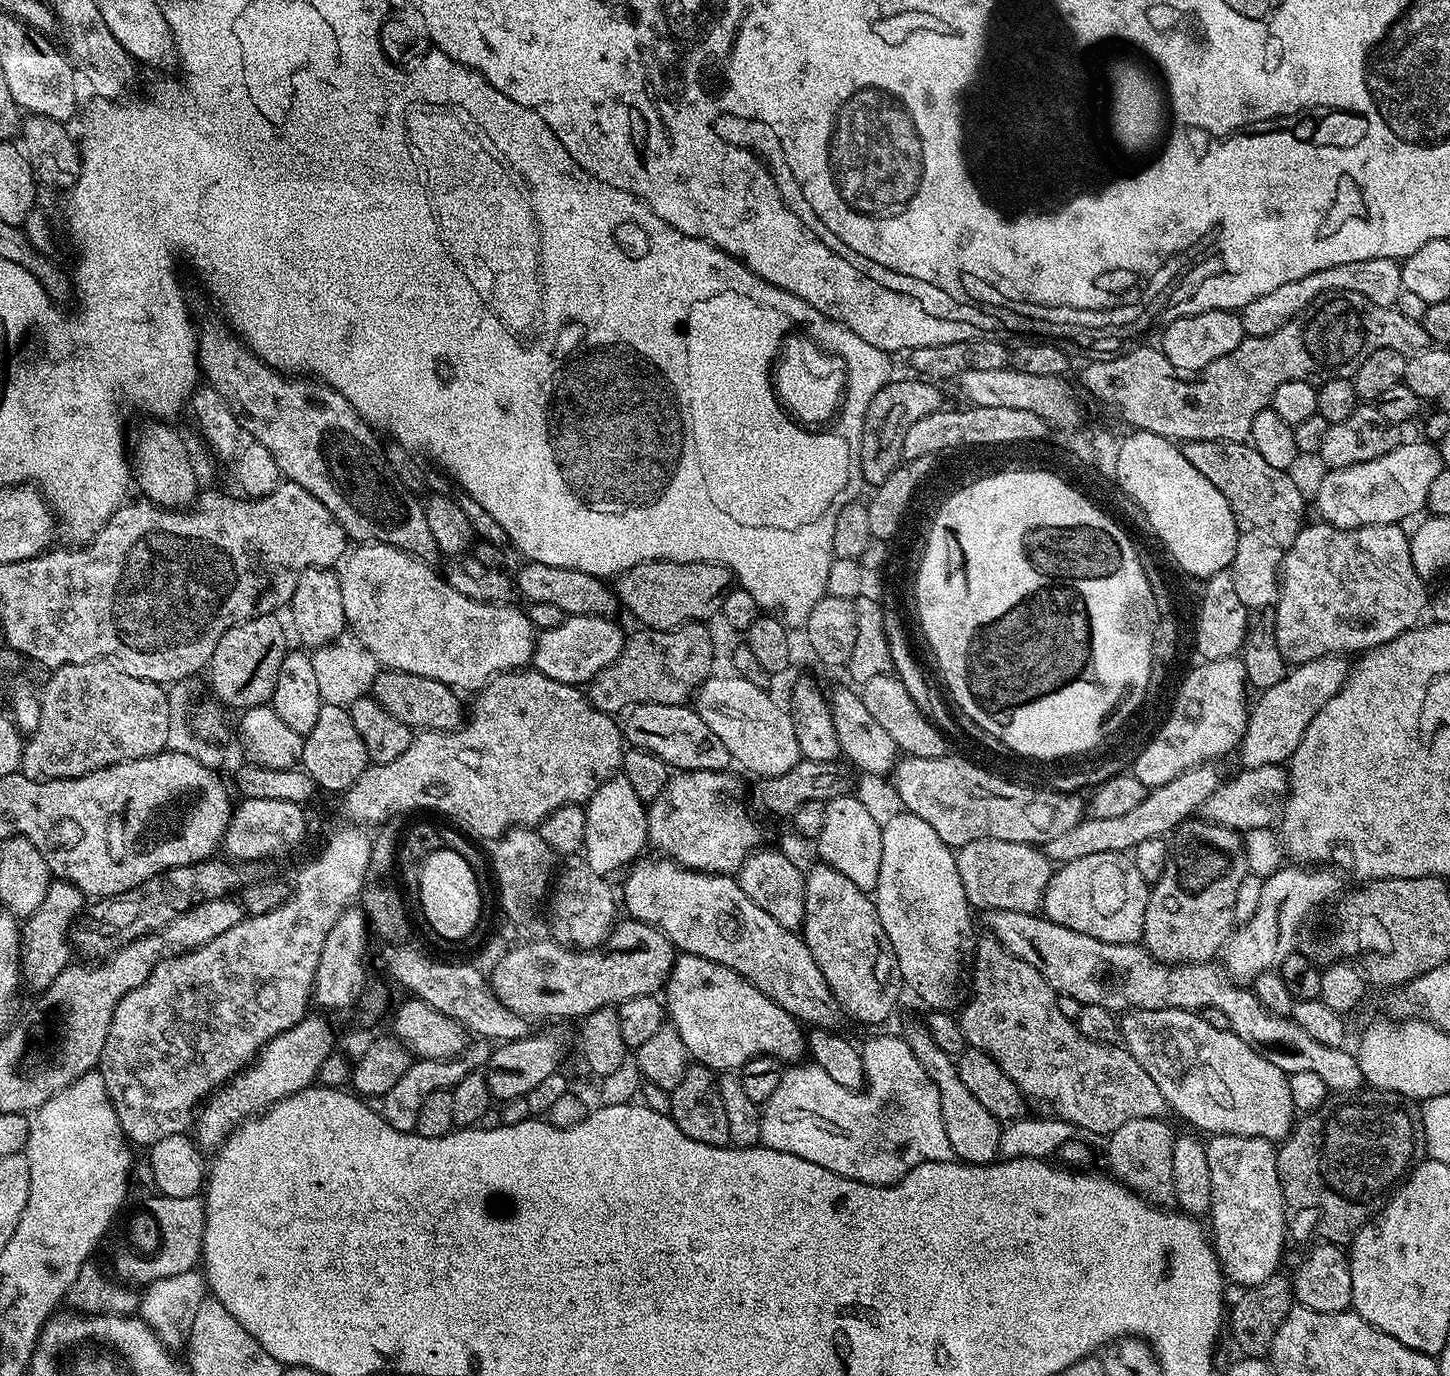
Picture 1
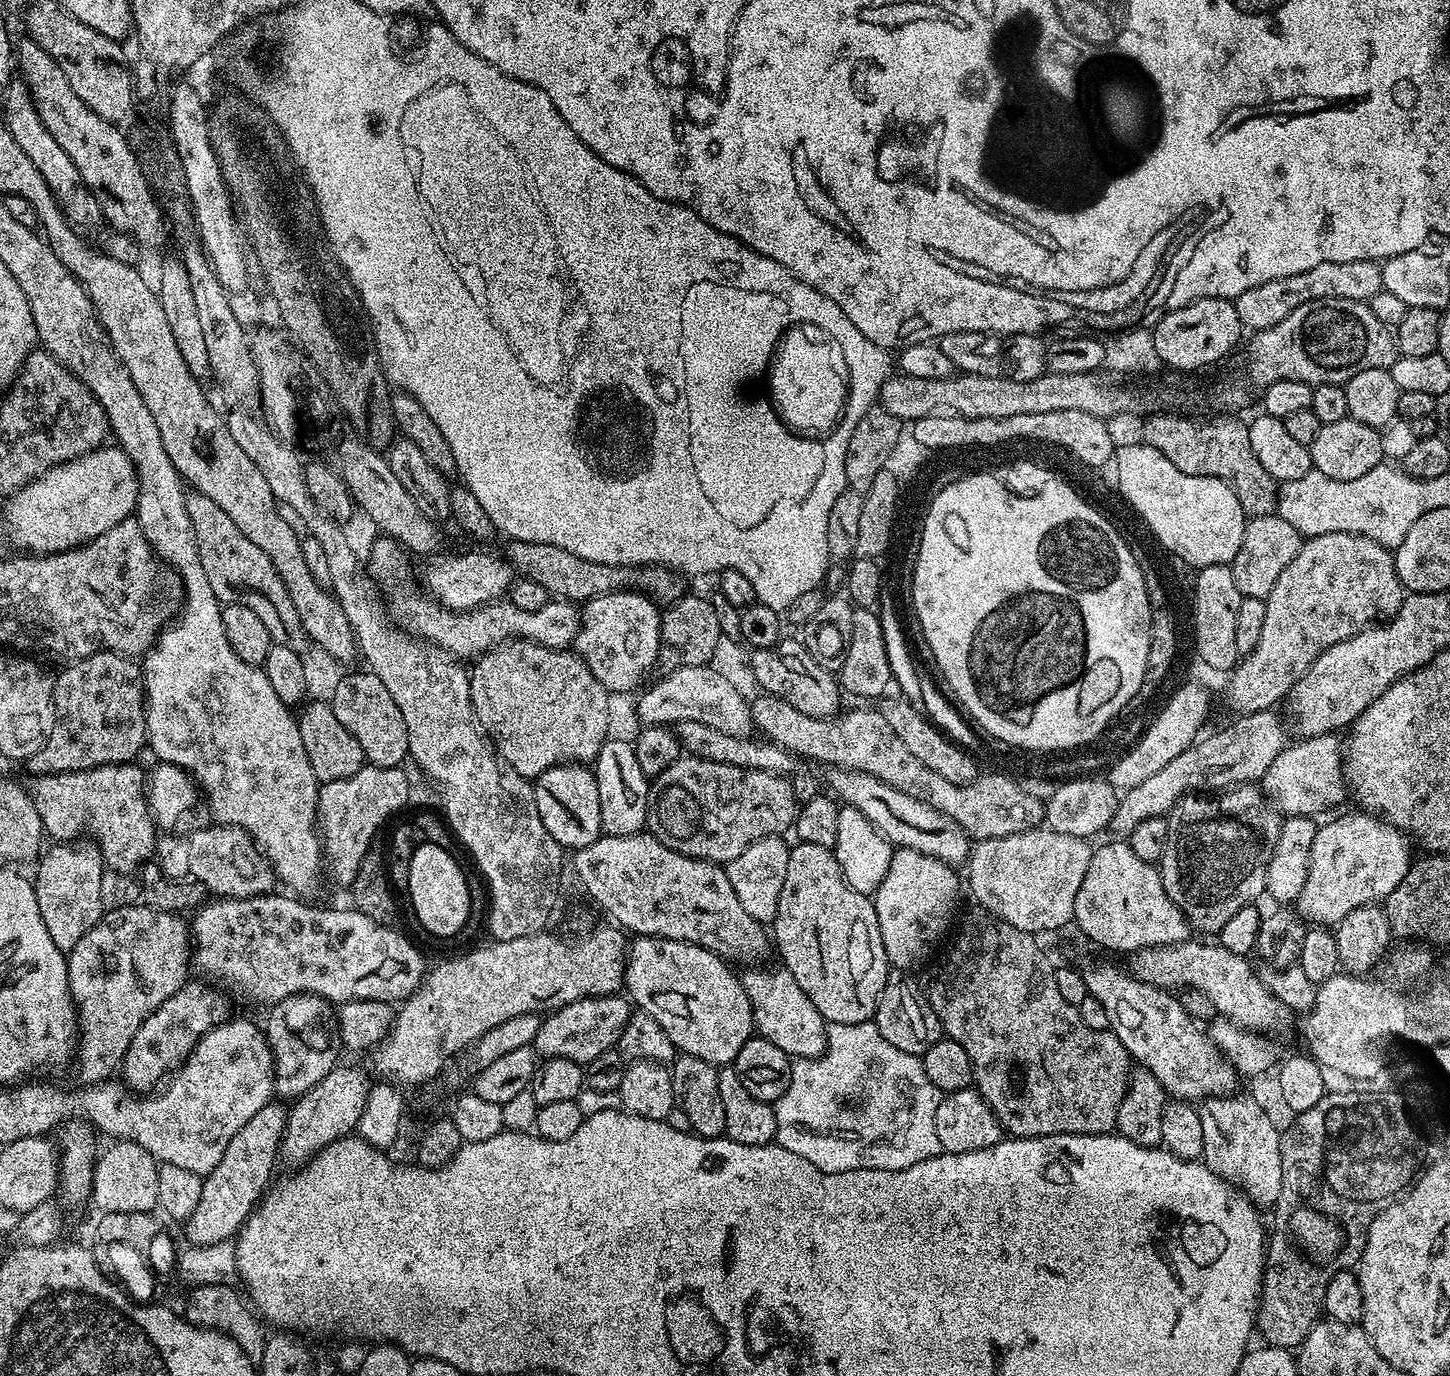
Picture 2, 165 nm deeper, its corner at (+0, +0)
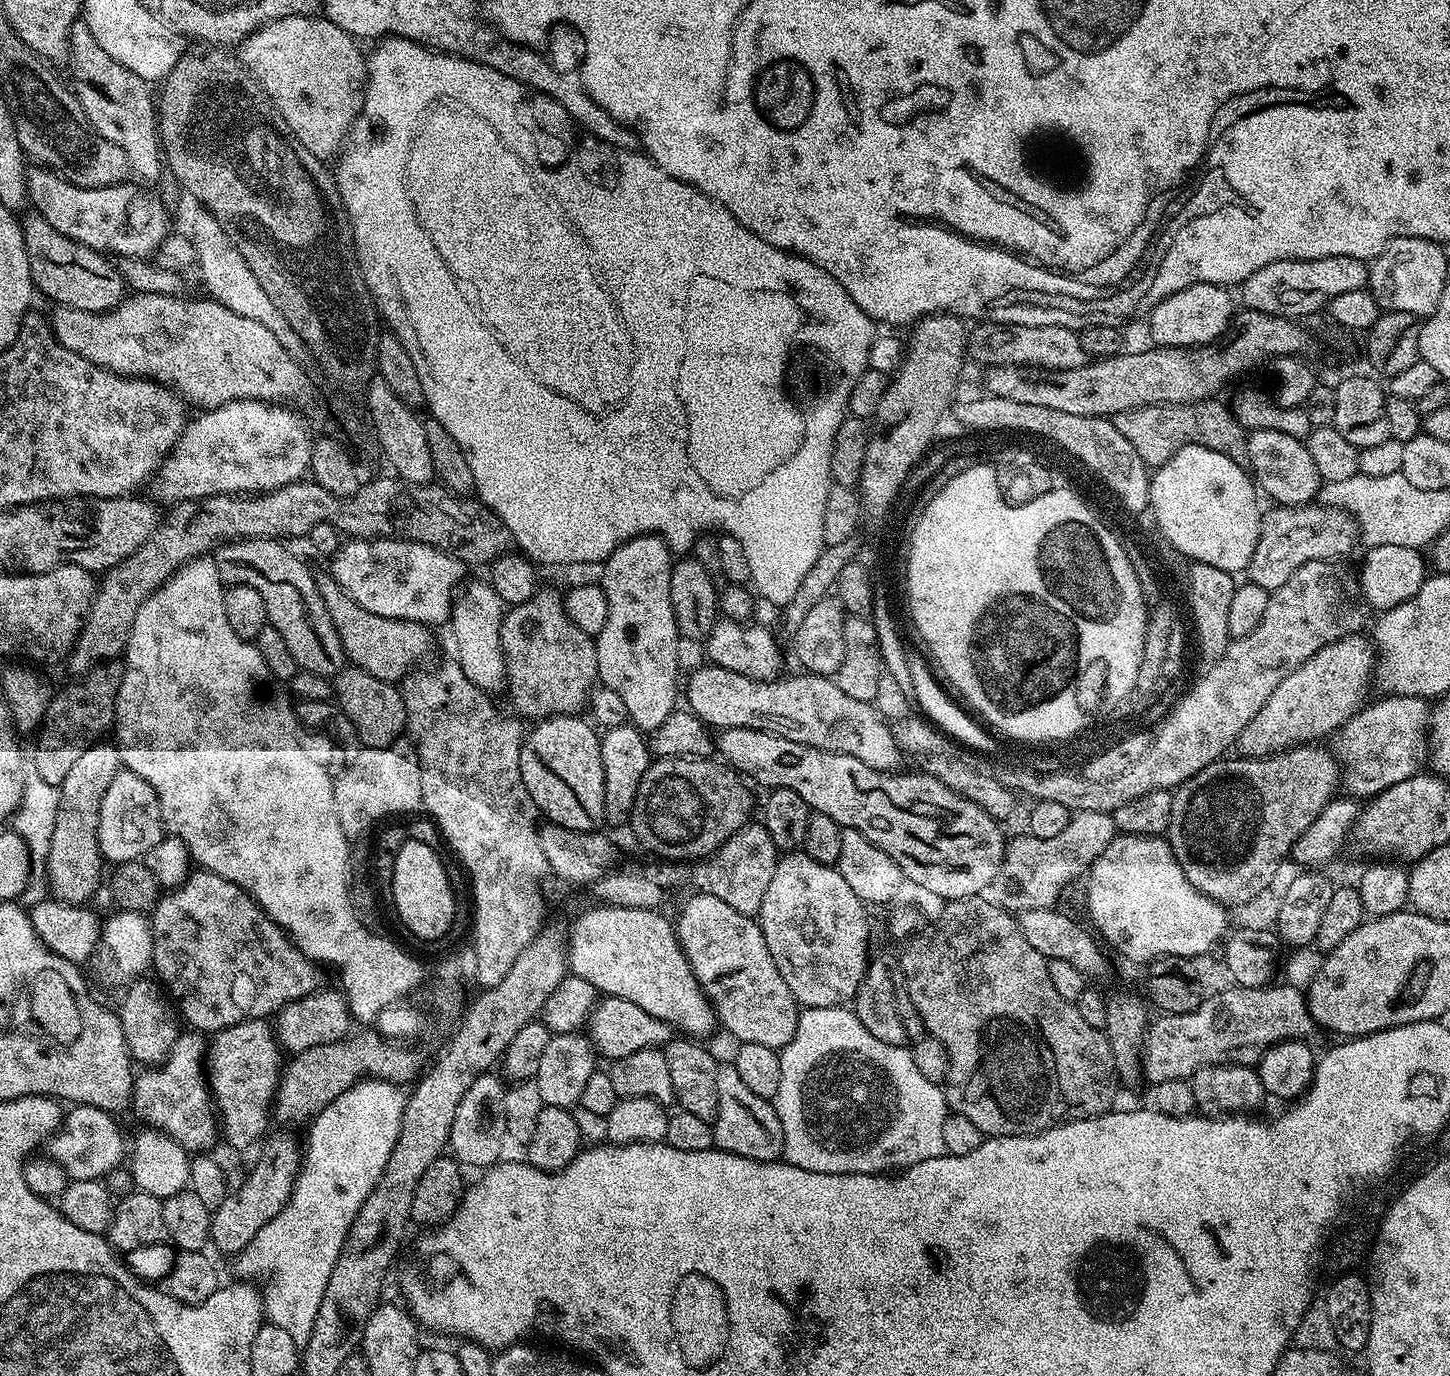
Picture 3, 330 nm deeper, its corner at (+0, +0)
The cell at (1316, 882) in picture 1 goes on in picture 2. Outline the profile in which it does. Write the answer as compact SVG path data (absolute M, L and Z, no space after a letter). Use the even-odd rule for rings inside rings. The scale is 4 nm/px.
M1355 811L1334 817L1332 821L1317 827L1314 834L1306 882L1302 882L1302 894L1294 902L1295 911L1309 925L1335 926L1339 920L1346 918L1346 914L1350 914L1350 910L1358 910L1358 906L1380 904L1387 896L1394 894L1398 882L1406 878L1408 869L1414 863L1414 844L1405 833L1379 816L1373 816L1371 812Z

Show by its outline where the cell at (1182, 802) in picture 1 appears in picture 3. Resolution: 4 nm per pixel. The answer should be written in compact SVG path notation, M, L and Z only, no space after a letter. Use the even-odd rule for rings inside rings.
M1353 634L1322 646L1318 654L1278 682L1274 694L1266 698L1266 706L1241 730L1235 751L1240 751L1237 753L1244 758L1275 756L1301 744L1323 741L1323 736L1331 737L1369 699L1368 684L1370 688L1377 663L1375 647L1364 634Z

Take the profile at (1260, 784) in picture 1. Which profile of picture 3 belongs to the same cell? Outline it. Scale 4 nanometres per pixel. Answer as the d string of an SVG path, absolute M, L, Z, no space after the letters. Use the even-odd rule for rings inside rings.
M1385 695L1384 700L1373 699L1371 702L1365 703L1364 707L1353 714L1352 717L1342 727L1334 733L1330 740L1330 748L1334 753L1337 761L1342 765L1342 788L1349 797L1352 798L1371 798L1378 795L1382 790L1386 790L1390 786L1394 786L1394 782L1402 782L1406 778L1417 775L1421 771L1420 763L1425 763L1426 757L1430 752L1430 745L1428 743L1428 725L1430 723L1430 704L1425 697L1422 696L1389 696Z

